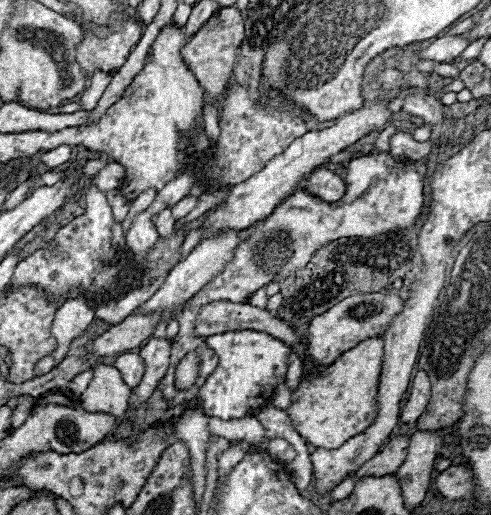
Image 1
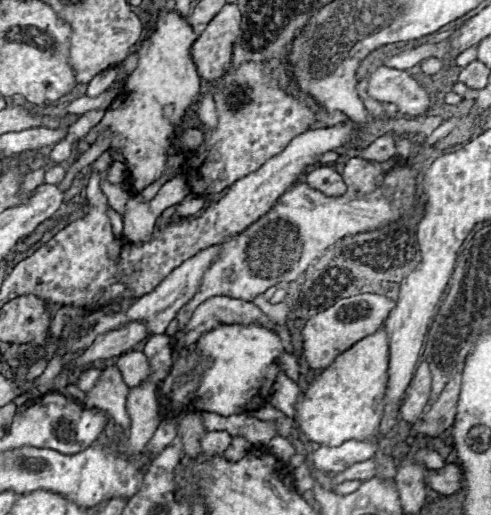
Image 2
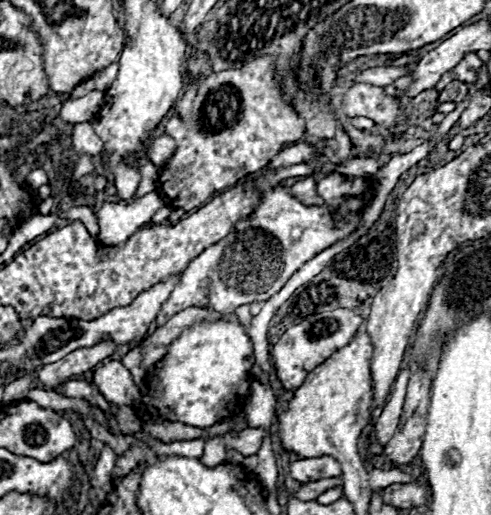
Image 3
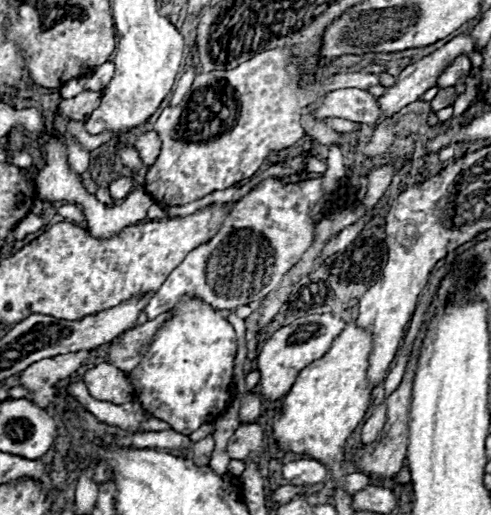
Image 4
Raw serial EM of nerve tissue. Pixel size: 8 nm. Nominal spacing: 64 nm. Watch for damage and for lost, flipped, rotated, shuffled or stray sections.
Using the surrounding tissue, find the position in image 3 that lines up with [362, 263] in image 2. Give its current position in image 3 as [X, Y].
[340, 280]

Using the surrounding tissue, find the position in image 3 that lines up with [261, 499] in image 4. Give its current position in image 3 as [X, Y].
[275, 496]

